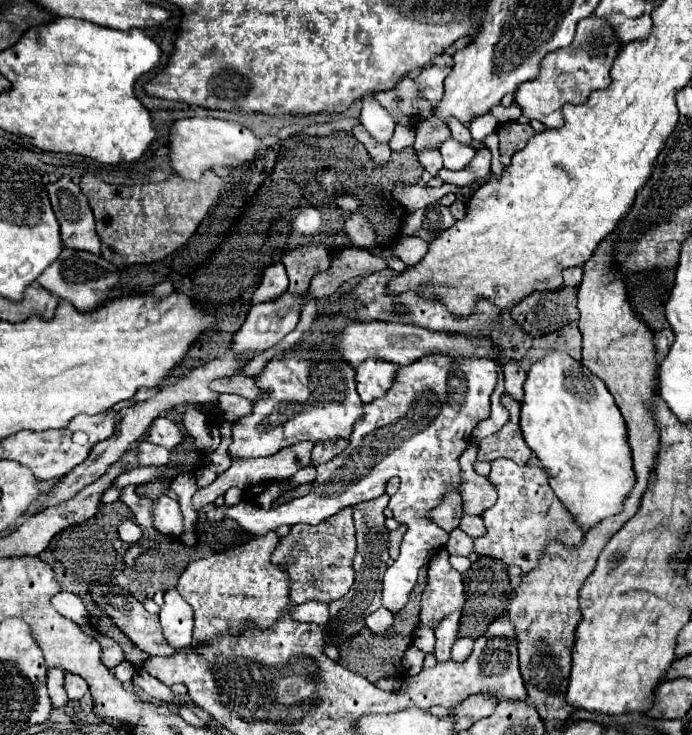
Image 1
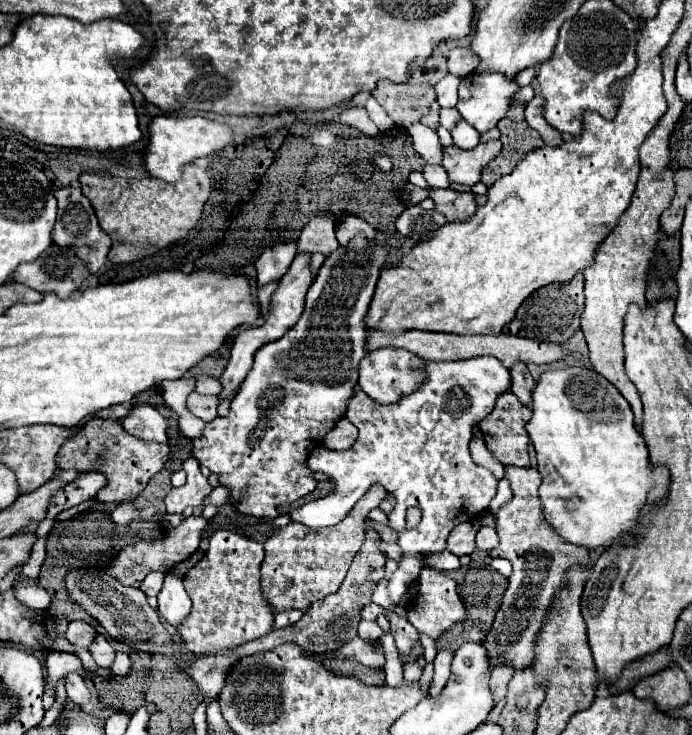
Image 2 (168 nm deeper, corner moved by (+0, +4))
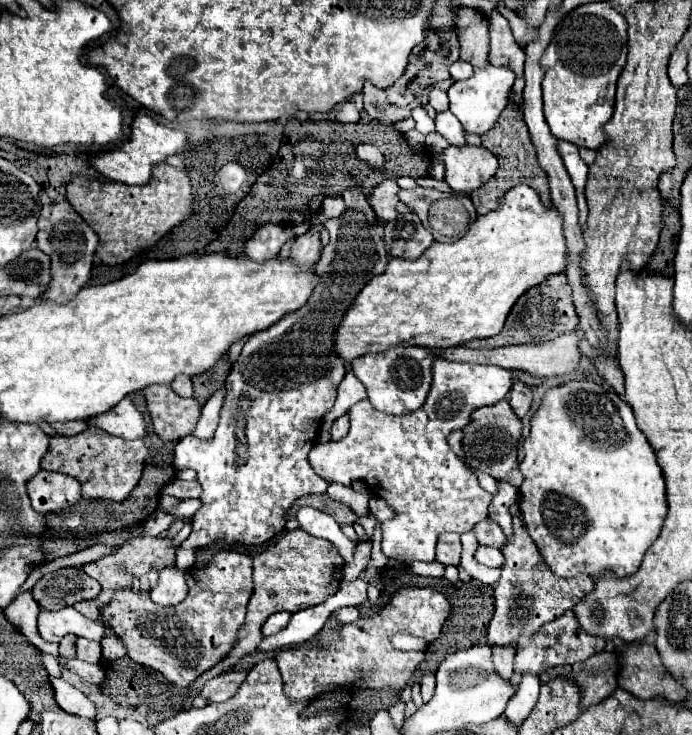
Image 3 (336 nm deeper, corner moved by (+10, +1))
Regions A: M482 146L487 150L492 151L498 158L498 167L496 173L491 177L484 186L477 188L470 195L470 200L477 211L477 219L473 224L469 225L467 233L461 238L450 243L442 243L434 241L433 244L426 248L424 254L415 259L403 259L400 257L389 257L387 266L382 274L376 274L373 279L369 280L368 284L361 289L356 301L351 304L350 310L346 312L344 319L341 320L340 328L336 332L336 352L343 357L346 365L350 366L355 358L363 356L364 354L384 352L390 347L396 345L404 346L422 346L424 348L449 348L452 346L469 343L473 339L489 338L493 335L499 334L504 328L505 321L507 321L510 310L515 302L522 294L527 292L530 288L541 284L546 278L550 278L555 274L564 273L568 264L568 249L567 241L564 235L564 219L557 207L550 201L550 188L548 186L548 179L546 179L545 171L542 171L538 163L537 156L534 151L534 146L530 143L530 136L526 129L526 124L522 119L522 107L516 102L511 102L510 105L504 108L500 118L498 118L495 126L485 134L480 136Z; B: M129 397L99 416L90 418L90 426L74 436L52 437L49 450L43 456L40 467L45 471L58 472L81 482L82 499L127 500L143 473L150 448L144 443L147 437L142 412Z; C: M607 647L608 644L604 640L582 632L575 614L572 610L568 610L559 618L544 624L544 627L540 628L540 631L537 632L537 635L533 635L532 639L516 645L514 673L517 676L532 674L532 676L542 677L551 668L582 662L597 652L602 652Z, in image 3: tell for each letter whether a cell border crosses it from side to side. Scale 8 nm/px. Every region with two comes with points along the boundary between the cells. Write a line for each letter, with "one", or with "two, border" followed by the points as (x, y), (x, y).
A: two, border (551, 202), (546, 202), (530, 185), (521, 182), (510, 187), (495, 208), (478, 215)
B: two, border (90, 425), (94, 424), (122, 439), (140, 439), (143, 441)
C: one

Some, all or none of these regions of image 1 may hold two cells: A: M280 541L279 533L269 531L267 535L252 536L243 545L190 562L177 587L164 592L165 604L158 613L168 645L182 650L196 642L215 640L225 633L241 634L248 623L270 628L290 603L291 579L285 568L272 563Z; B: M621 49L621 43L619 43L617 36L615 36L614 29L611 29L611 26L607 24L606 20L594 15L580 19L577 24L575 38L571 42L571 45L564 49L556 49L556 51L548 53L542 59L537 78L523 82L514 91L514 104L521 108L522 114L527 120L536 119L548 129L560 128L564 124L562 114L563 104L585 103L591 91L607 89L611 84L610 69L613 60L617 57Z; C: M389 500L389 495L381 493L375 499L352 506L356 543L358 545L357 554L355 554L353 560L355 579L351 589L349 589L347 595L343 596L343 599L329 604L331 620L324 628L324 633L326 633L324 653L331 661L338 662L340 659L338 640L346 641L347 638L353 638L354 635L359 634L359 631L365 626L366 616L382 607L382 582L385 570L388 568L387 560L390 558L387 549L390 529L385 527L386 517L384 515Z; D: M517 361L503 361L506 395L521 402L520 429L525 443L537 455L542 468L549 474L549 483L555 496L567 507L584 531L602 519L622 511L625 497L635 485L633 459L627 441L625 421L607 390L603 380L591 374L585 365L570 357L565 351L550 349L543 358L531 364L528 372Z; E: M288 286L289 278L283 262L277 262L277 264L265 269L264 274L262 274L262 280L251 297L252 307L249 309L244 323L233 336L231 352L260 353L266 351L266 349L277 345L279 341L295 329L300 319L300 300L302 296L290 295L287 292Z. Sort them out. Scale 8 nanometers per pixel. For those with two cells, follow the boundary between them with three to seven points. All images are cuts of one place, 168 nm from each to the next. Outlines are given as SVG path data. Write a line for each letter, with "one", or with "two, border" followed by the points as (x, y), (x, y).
A: two, border (176, 588), (192, 608), (192, 639), (195, 642)
B: one
C: one
D: two, border (526, 372), (523, 387), (521, 402)
E: two, border (286, 292), (284, 291), (275, 300), (261, 302), (252, 306)

